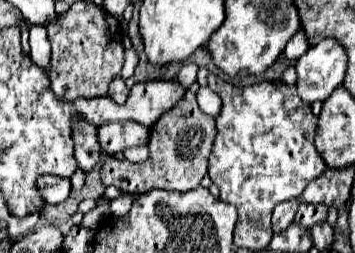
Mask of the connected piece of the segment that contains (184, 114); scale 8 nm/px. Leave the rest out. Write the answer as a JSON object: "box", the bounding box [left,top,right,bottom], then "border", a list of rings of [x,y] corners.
{"box":[102,90,216,194],"border":[[[186,90],[178,106],[162,114],[162,118],[152,126],[150,142],[148,142],[150,158],[142,163],[110,158],[102,166],[102,182],[106,186],[114,184],[122,192],[132,192],[132,194],[144,194],[146,190],[152,188],[188,192],[190,188],[196,188],[200,180],[208,174],[208,158],[212,154],[214,134],[216,134],[214,118],[202,114],[196,102],[196,94]]]}

